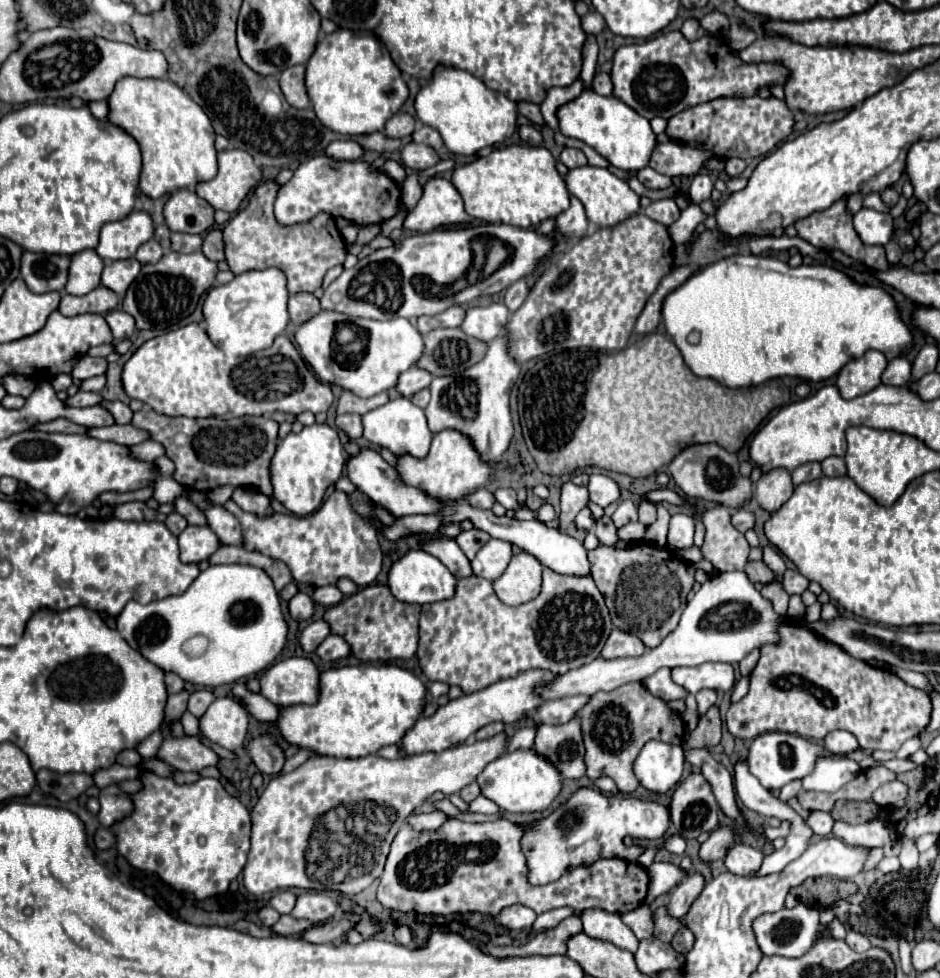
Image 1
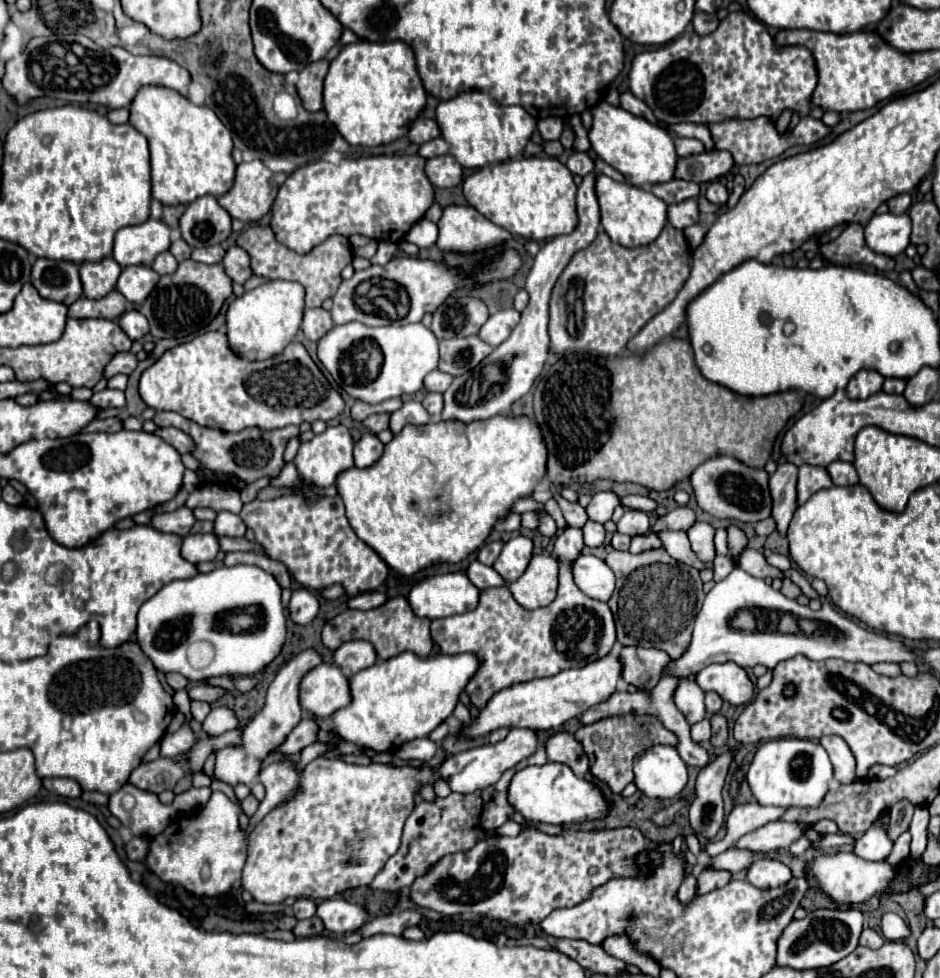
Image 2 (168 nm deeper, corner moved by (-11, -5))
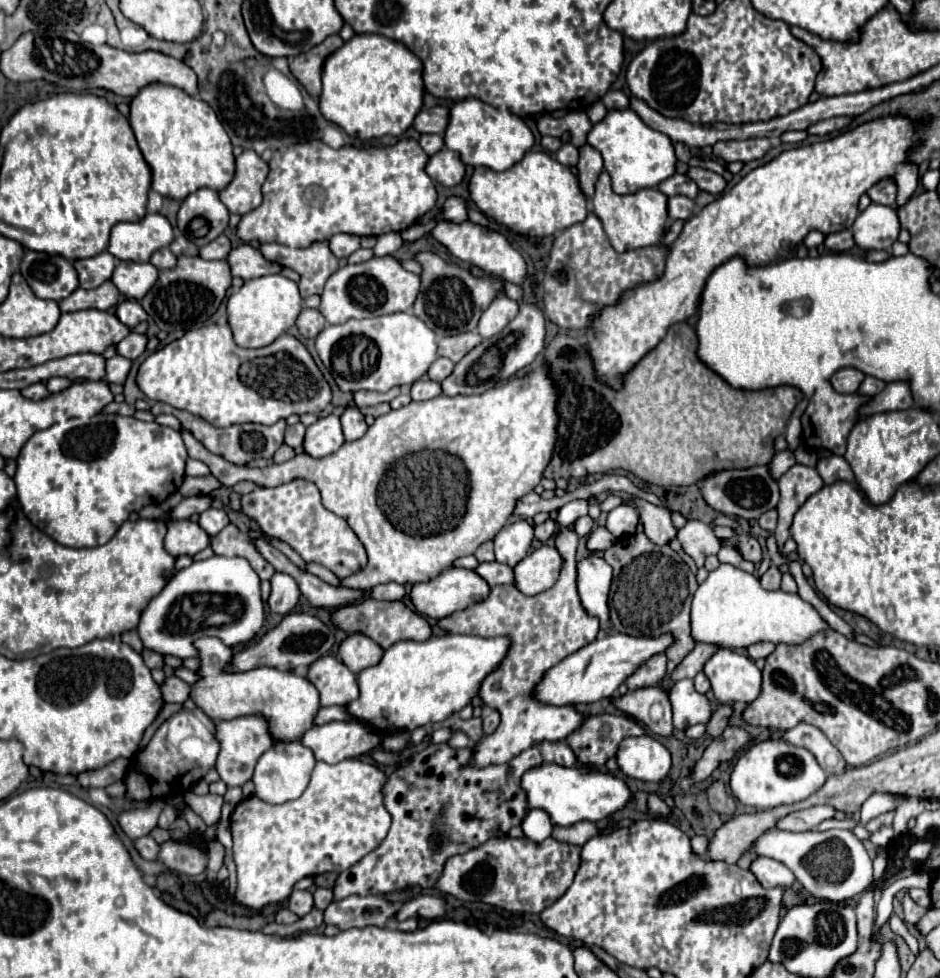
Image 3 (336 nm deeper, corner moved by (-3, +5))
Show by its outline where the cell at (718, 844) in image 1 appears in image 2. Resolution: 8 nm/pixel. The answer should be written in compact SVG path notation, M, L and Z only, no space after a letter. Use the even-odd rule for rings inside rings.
M774 821L768 823L752 833L746 833L736 847L740 849L752 849L756 853L768 853L776 849L788 849L794 841L798 841L804 831L812 825L800 825L800 823L784 823L784 821Z

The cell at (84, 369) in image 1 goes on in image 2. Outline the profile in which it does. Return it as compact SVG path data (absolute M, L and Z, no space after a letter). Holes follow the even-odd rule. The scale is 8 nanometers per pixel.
M124 351L124 353L116 353L116 357L112 357L112 361L106 365L104 369L104 375L106 377L112 377L116 373L124 373L124 375L130 375L134 369L136 369L138 361L136 361L136 355L130 353L130 351Z

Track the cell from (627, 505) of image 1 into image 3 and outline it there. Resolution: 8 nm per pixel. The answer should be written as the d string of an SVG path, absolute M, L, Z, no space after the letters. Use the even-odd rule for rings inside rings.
M622 503L620 507L616 507L616 509L612 509L612 511L608 513L606 527L608 527L616 537L636 533L636 525L638 525L638 511L636 511L636 507L630 505L630 503Z

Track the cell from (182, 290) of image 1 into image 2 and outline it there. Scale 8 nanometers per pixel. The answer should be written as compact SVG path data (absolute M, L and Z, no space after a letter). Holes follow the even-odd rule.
M186 259L178 265L176 273L160 277L156 289L142 303L140 313L148 319L150 333L156 339L188 339L202 333L210 325L230 295L232 279L226 277L222 265L204 265Z

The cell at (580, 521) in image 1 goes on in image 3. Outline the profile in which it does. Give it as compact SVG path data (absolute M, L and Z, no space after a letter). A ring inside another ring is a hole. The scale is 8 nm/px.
M588 515L580 517L580 519L574 523L574 531L576 531L580 537L588 537L590 531L592 531L592 527L594 527L594 521L592 521Z

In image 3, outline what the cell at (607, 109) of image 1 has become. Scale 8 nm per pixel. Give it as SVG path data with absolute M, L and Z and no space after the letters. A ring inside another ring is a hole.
M632 109L608 111L606 117L590 129L588 145L600 151L604 169L612 177L612 187L620 195L634 193L644 187L656 187L660 181L668 179L674 173L676 155L670 137L650 129Z

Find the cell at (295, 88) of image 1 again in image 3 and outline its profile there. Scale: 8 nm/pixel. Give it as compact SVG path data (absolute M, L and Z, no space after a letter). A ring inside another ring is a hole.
M330 35L328 39L324 39L320 45L312 47L312 51L308 53L300 53L290 61L290 71L292 75L302 83L302 87L308 91L308 95L312 95L314 99L318 99L320 91L322 91L322 83L320 83L320 71L322 65L326 61L326 57L336 51L344 41L340 39L340 35Z

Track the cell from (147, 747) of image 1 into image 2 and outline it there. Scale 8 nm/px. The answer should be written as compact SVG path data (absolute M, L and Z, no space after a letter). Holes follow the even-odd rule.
M184 723L178 731L170 733L164 737L162 741L162 757L178 757L180 753L188 753L192 749L192 745L196 743L196 735L190 729L188 723Z

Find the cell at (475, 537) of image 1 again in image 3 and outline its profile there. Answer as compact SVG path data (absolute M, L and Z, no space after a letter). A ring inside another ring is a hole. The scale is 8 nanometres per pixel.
M486 541L486 543L482 543L482 545L480 545L478 549L476 549L474 557L476 557L478 561L494 561L494 551L492 551L492 541Z

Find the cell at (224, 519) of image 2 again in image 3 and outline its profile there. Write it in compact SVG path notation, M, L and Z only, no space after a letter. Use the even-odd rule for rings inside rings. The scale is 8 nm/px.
M210 507L208 511L204 511L202 515L200 515L200 527L210 535L210 537L214 537L216 533L220 533L228 523L230 523L230 519L228 519L228 513L224 511L224 509L214 509L214 507Z

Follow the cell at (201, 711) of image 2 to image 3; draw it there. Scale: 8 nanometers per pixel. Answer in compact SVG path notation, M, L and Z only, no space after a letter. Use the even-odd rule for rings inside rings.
M176 675L168 677L160 689L162 689L166 703L184 703L190 699L190 693L192 693L192 687L184 683L182 679L178 679Z

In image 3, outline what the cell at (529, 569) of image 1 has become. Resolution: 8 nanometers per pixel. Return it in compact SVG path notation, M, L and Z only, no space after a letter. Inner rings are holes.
M542 545L514 567L514 585L524 595L538 595L556 583L560 567L562 559L558 551L550 545Z

